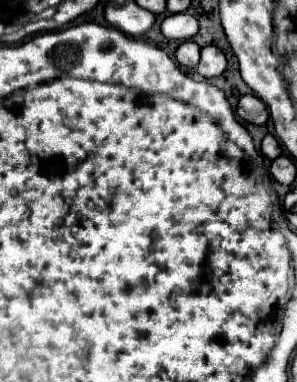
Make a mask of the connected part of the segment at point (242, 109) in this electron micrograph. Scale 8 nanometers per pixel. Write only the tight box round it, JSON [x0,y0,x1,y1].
[237,94,269,124]

